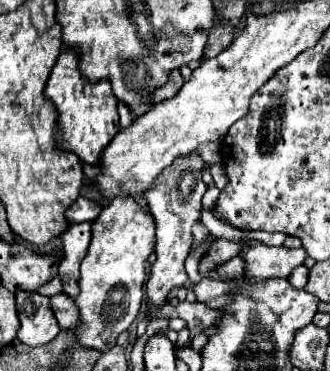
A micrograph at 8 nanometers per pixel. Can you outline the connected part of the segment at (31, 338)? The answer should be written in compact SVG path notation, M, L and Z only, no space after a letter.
M17 293L17 313L21 329L17 339L29 347L39 347L53 341L59 333L49 297L39 293Z

